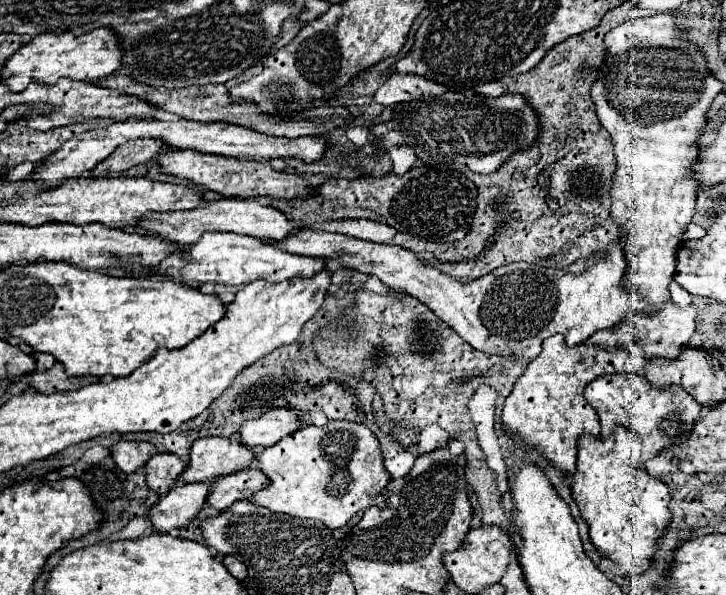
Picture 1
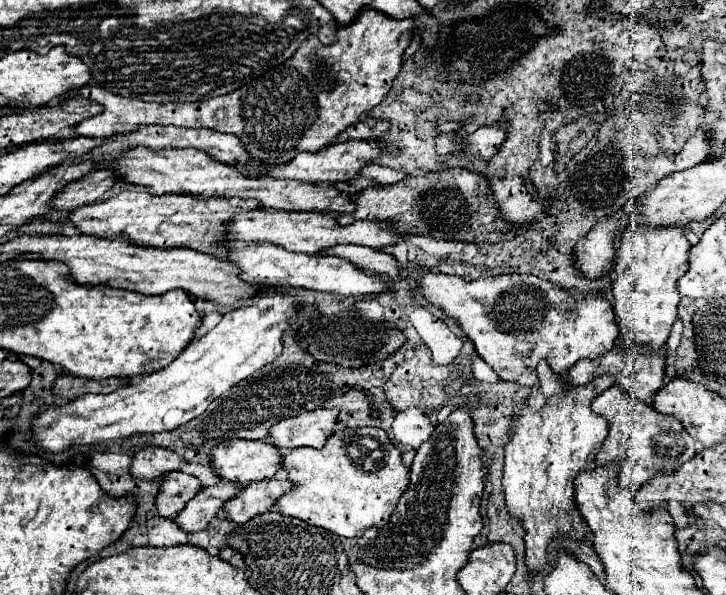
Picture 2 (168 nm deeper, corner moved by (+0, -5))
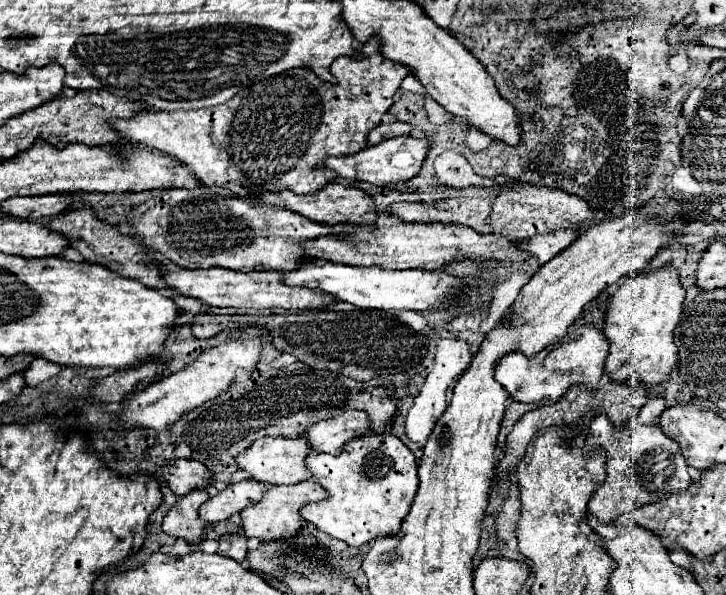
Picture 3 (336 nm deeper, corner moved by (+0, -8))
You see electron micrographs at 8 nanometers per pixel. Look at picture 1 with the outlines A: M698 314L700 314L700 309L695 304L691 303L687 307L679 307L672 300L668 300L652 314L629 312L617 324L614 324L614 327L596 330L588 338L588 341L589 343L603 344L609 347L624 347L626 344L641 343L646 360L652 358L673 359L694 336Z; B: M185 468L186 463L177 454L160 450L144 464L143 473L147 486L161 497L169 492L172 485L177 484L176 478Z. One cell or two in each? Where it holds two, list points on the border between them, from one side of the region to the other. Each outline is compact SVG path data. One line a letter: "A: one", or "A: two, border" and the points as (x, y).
A: one
B: one

